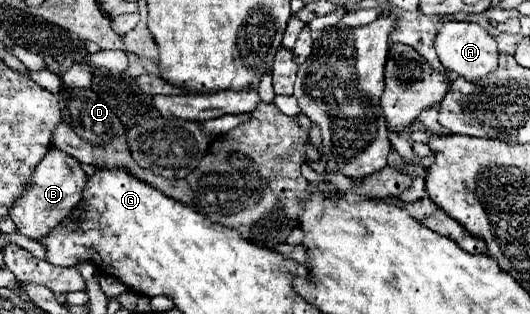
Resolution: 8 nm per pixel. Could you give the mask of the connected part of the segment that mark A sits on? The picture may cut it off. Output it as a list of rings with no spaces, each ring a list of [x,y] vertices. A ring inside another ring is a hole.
[[[446,20],[446,22],[438,24],[434,48],[436,48],[436,54],[442,62],[442,66],[456,76],[464,76],[466,80],[480,80],[498,68],[496,40],[486,32],[486,28],[482,28],[480,24],[474,24],[474,22]]]

